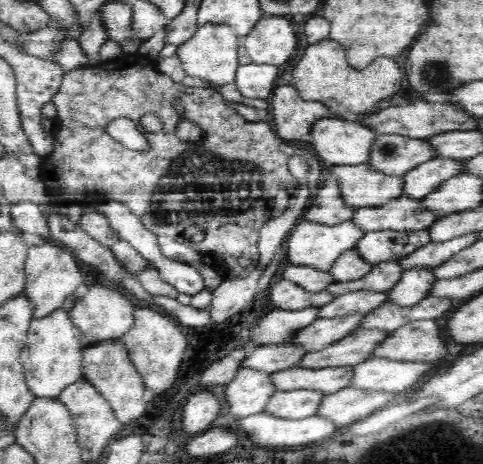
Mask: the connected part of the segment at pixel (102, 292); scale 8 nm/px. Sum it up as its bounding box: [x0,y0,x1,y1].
[68,284,136,348]

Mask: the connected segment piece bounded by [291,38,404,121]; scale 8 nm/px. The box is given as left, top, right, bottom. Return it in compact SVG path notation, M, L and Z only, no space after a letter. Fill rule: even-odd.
M330 38L308 46L304 50L302 58L294 67L292 76L291 83L304 100L320 101L331 110L333 116L342 118L344 121L350 121L352 118L364 118L364 112L374 111L375 106L382 100L386 101L386 98L390 99L394 96L400 90L402 80L404 80L404 76L400 72L400 66L392 58L386 58L386 56L376 57L370 66L365 66L362 69L351 67L347 62L344 48L338 42L330 40Z

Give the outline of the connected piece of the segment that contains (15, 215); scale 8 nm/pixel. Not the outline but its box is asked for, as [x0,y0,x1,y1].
[10,201,48,236]

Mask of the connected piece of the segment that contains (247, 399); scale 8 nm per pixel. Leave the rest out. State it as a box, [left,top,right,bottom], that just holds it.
[221,368,277,419]

